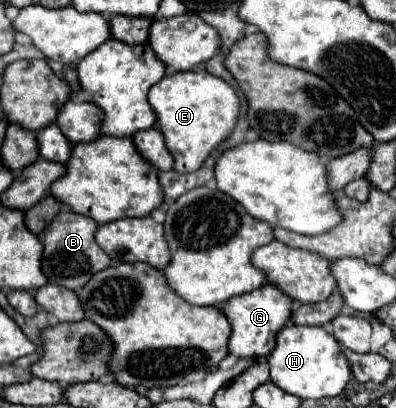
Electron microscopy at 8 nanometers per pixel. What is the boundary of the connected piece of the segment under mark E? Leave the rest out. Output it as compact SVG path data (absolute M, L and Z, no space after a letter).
M206 70L174 72L164 76L150 88L148 102L156 112L156 124L164 134L176 172L196 172L206 156L228 138L238 118L236 92L222 78L212 76Z

